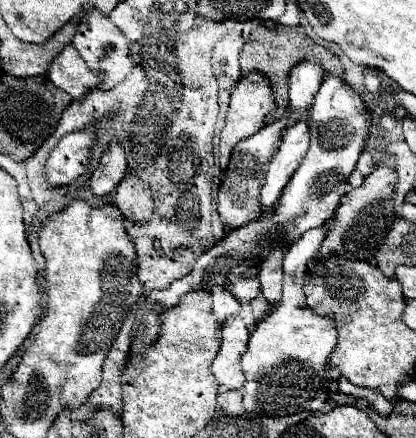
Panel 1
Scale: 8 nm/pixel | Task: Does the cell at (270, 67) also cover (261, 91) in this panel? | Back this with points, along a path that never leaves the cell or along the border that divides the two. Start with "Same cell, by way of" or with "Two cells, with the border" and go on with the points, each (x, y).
Two cells, with the border (243, 77), (249, 77), (252, 73), (259, 73), (267, 78), (269, 86), (271, 86), (276, 107), (265, 116), (265, 126)

